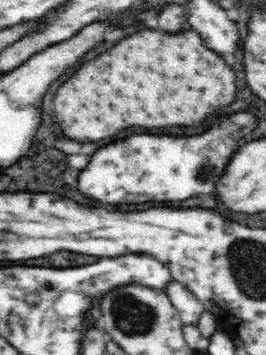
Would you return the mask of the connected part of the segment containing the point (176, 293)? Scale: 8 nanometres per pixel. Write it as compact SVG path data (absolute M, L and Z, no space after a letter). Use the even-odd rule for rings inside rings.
M174 279L165 287L164 291L175 309L177 309L184 325L198 325L201 314L206 310L201 301L182 283Z

